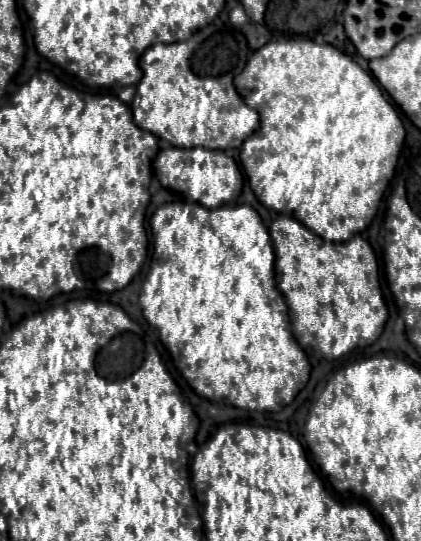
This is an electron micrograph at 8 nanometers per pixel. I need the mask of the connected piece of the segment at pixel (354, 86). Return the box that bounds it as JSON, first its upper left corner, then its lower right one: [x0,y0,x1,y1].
[241,37,405,242]

